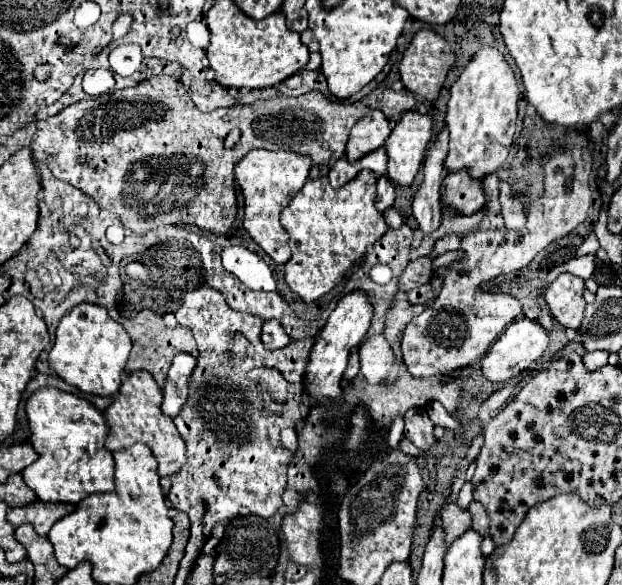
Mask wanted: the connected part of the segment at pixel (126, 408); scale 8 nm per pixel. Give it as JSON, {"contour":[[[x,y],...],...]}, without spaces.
{"contour":[[[148,371],[130,373],[128,379],[122,383],[118,395],[114,397],[112,405],[104,411],[104,419],[108,425],[108,437],[104,445],[108,447],[108,451],[118,451],[130,447],[130,441],[142,441],[152,449],[154,457],[158,459],[158,475],[170,477],[178,473],[178,469],[184,465],[186,449],[172,417],[162,413],[160,403],[162,403],[162,391],[156,385],[154,377]]]}

